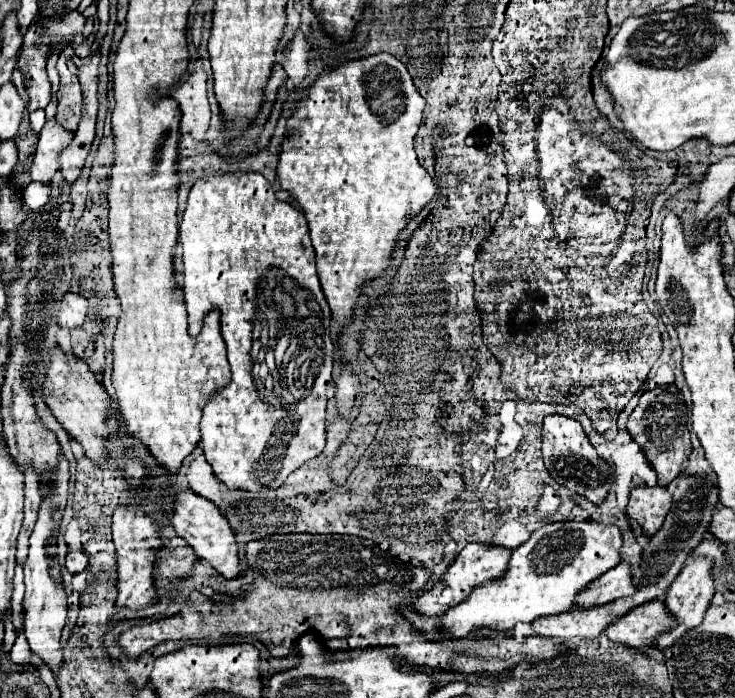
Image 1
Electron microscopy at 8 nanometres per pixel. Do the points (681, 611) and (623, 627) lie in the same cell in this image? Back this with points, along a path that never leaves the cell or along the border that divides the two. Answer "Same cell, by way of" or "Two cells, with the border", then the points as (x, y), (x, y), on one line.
Two cells, with the border (656, 639), (660, 637), (660, 634), (663, 634), (666, 630), (671, 630), (677, 624), (672, 615), (668, 614), (663, 600)

